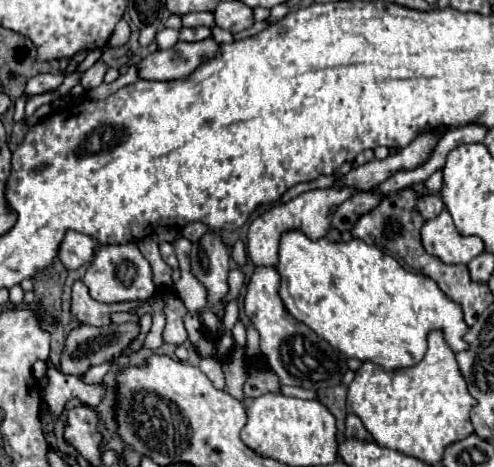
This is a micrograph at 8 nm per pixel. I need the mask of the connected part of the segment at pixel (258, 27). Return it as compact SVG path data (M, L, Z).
M263 20L260 22L255 22L253 26L251 26L250 28L236 33L233 35L234 40L235 41L239 41L248 37L251 37L253 35L256 35L257 33L261 32L263 29L267 28L269 26L269 24L267 23L267 21Z

